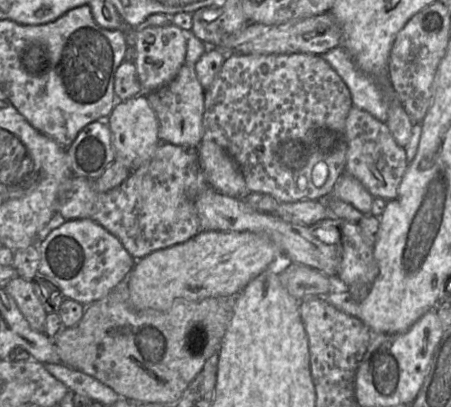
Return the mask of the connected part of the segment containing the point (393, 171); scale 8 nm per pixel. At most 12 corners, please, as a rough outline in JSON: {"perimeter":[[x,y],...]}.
{"perimeter":[[357,107],[345,173],[395,198],[409,164],[386,122]]}

